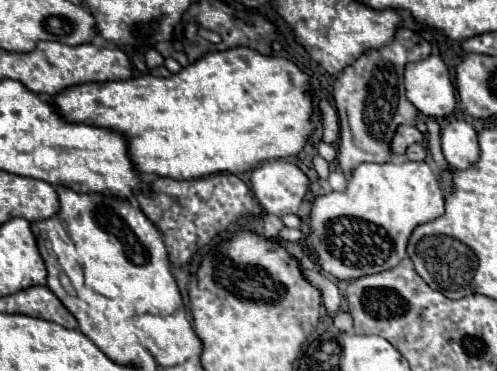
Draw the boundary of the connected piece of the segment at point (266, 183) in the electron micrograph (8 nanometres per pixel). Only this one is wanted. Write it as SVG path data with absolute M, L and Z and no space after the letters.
M275 160L251 172L251 188L265 212L285 216L297 214L309 180L295 164Z

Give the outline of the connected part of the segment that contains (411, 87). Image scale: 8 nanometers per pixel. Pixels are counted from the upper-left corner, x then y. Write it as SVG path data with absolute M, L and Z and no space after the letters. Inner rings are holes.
M429 56L405 66L405 96L427 118L447 118L455 108L455 88L445 62Z

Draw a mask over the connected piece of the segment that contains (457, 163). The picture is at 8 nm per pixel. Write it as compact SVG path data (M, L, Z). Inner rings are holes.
M453 120L441 130L441 146L445 160L457 170L465 170L479 160L477 132L465 120Z

